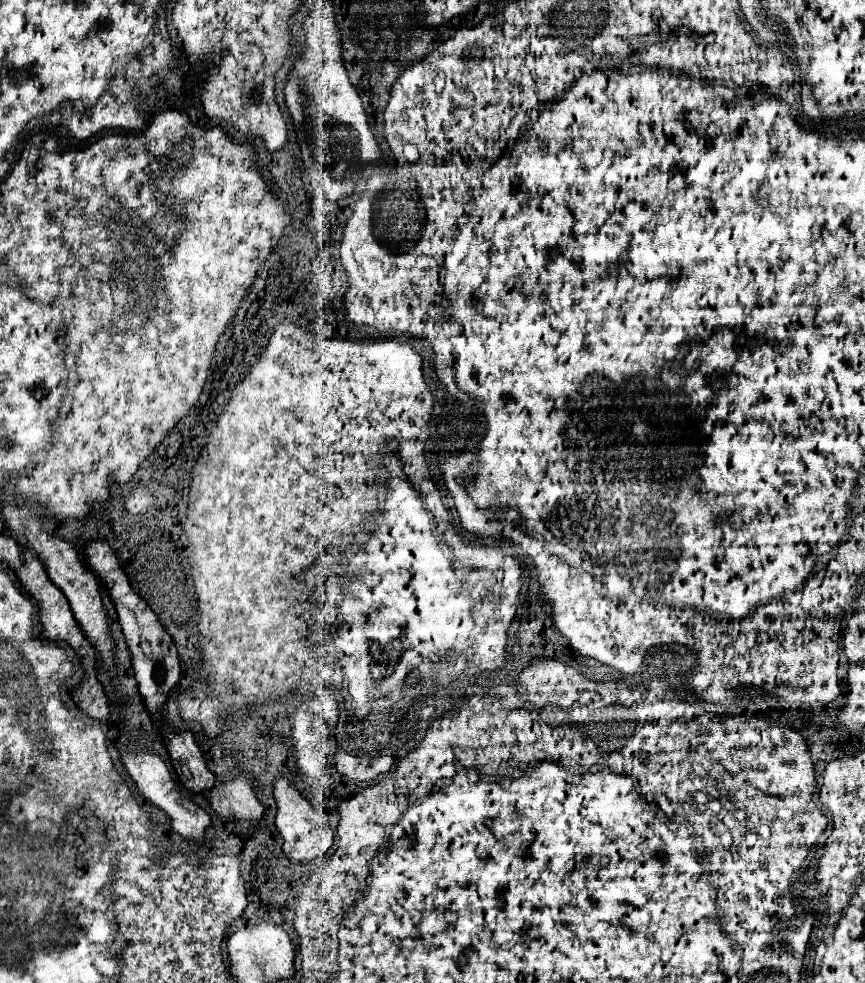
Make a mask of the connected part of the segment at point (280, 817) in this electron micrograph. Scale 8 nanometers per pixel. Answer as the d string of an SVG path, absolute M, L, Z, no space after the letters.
M279 778L275 784L275 800L277 800L277 818L275 824L283 836L283 852L289 860L295 862L311 862L319 856L325 856L333 844L333 830L327 820L319 820L317 810L295 790L289 786L287 778Z

